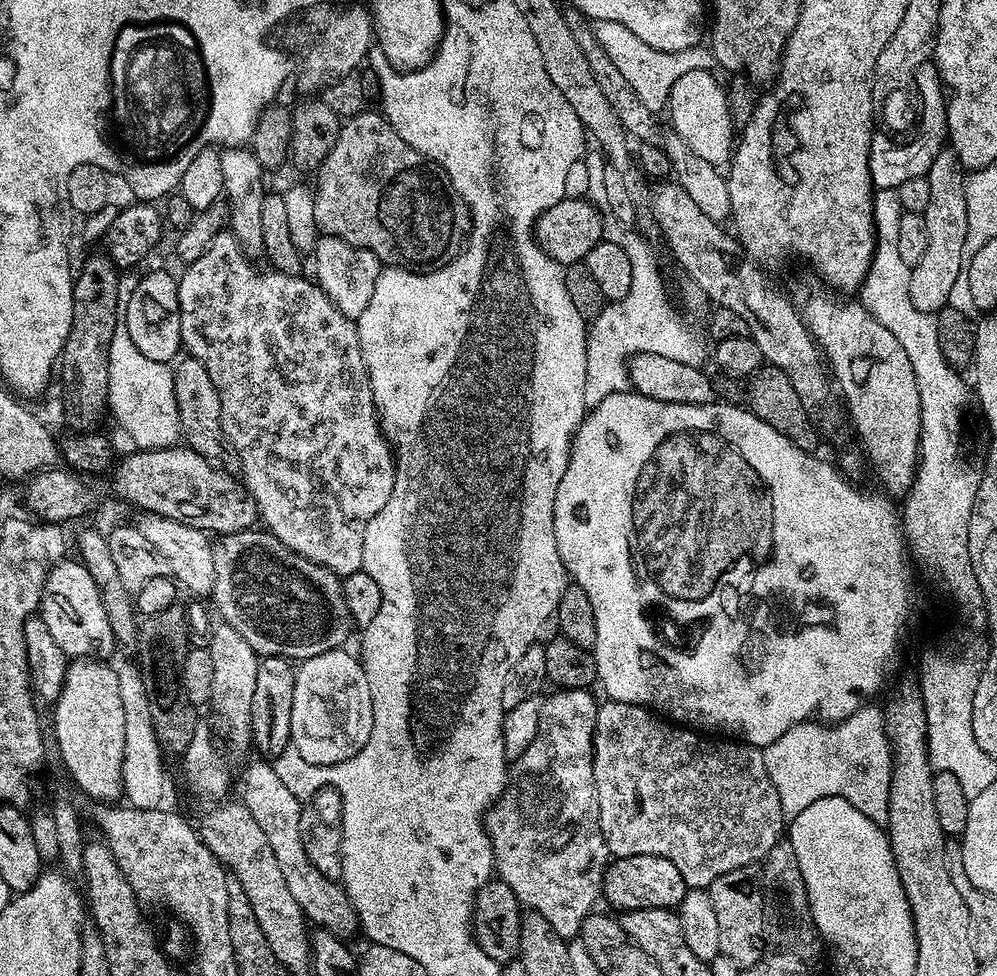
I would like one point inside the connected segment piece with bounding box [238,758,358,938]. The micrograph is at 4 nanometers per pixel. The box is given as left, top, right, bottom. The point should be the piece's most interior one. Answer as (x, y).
(272, 804)

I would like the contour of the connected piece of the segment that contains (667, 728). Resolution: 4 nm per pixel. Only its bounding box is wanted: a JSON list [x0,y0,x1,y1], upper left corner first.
[592,699,786,890]

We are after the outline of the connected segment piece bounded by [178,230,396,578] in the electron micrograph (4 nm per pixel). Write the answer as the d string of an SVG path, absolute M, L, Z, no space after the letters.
M225 230L216 235L206 254L187 265L183 269L184 273L179 273L180 342L187 355L193 356L198 362L202 362L202 366L206 366L206 374L210 374L210 382L214 382L214 390L218 390L218 402L222 402L222 430L232 444L232 449L236 451L239 471L244 471L242 483L254 498L262 524L264 520L263 527L271 532L274 538L278 538L282 546L302 554L302 558L310 558L310 562L328 568L343 578L361 571L364 567L362 542L366 526L370 518L374 518L374 514L378 514L378 510L382 510L382 506L390 502L390 490L394 490L396 477L396 458L388 437L384 435L384 429L380 427L380 417L377 416L372 401L370 378L358 342L356 321L338 311L334 302L326 298L320 285L311 279L308 281L304 280L303 275L291 276L275 270L259 272L255 266L257 265L240 251L240 246L230 231Z

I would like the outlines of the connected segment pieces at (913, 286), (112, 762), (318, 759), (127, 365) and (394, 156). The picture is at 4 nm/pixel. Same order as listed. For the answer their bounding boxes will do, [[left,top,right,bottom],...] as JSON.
[[906,150,966,314],[50,658,126,802],[290,648,374,766],[108,338,181,449],[314,110,472,270]]

